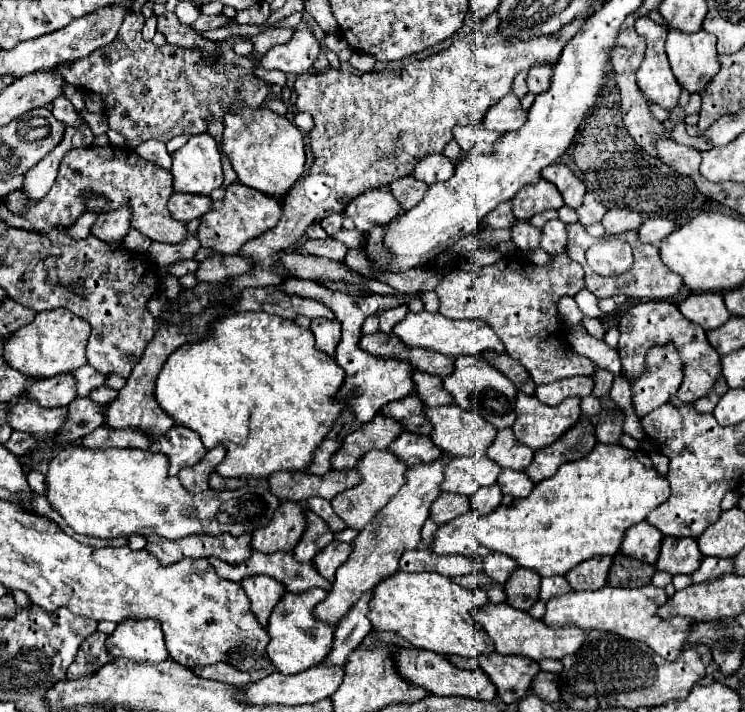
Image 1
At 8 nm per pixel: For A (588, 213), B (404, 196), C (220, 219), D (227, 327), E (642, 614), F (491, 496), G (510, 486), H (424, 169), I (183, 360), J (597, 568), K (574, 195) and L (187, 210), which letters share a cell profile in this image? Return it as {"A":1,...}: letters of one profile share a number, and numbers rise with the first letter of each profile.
{"A":1,"B":2,"C":3,"D":4,"E":5,"F":6,"G":7,"H":8,"I":4,"J":9,"K":10,"L":11}

